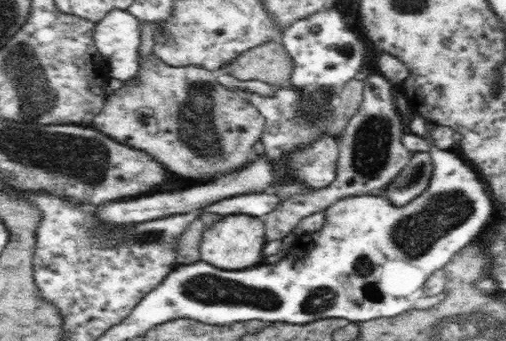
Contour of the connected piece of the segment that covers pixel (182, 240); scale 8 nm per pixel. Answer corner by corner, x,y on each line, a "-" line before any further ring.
201,214
195,222
188,224
187,230
179,236
179,245
175,248
176,264
191,264
201,260
201,236
218,220
221,220
221,215

